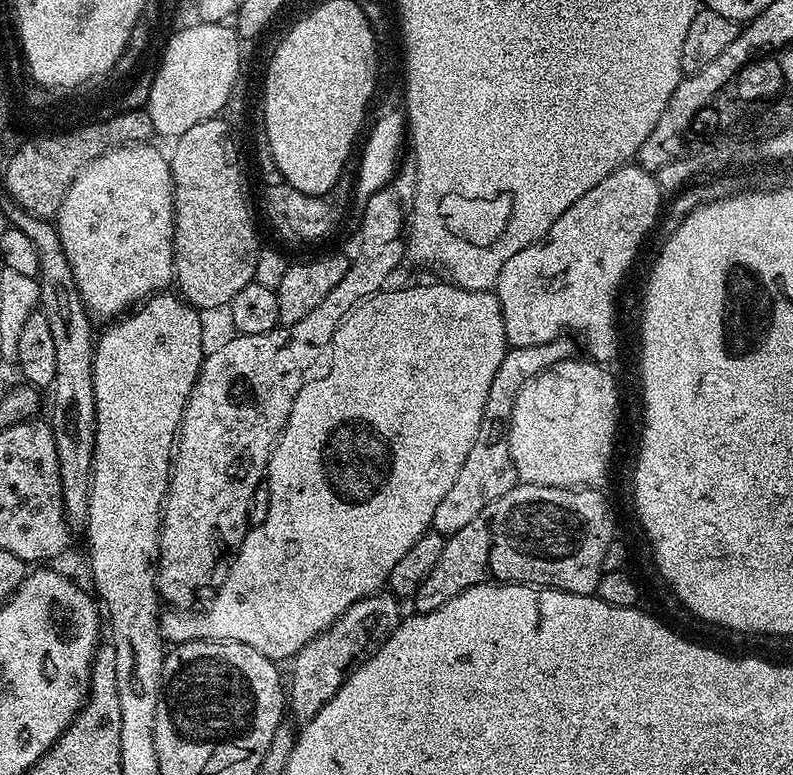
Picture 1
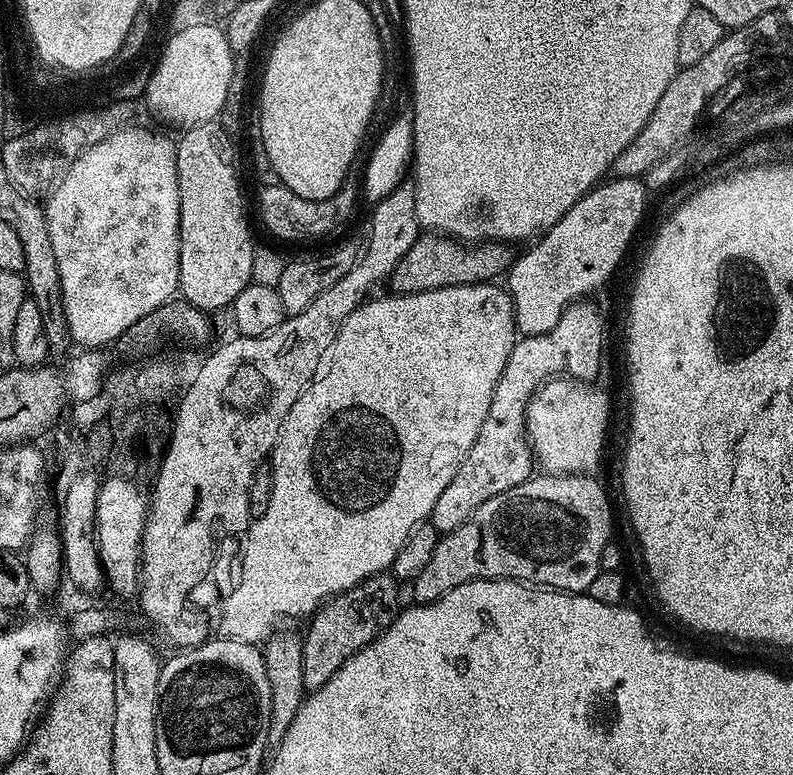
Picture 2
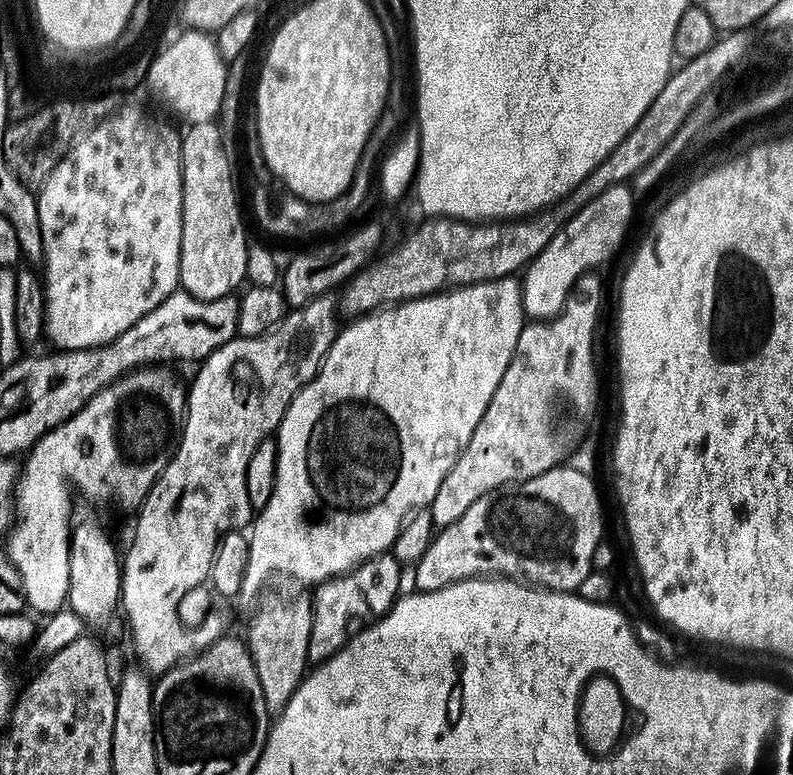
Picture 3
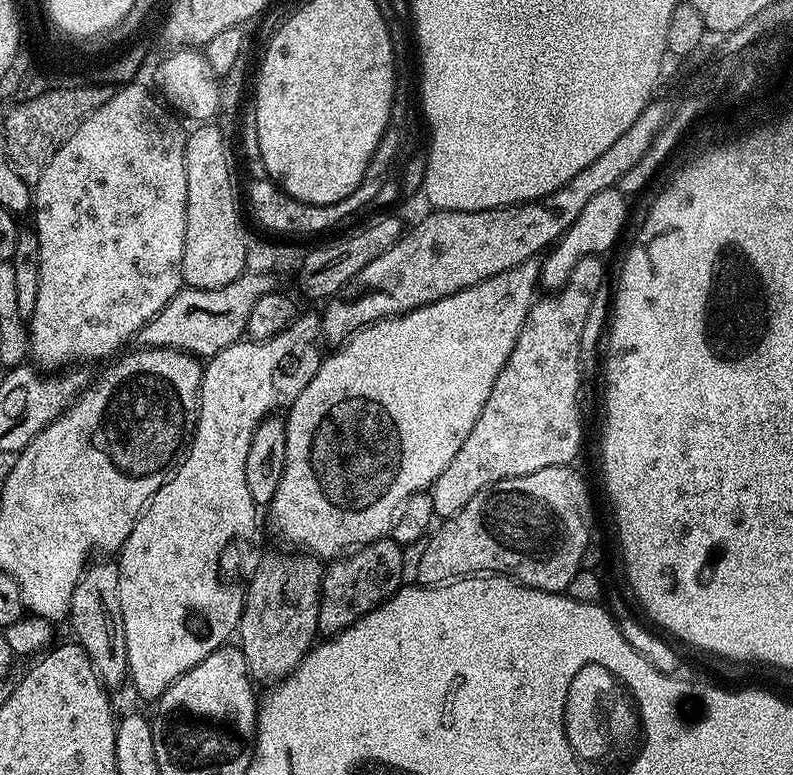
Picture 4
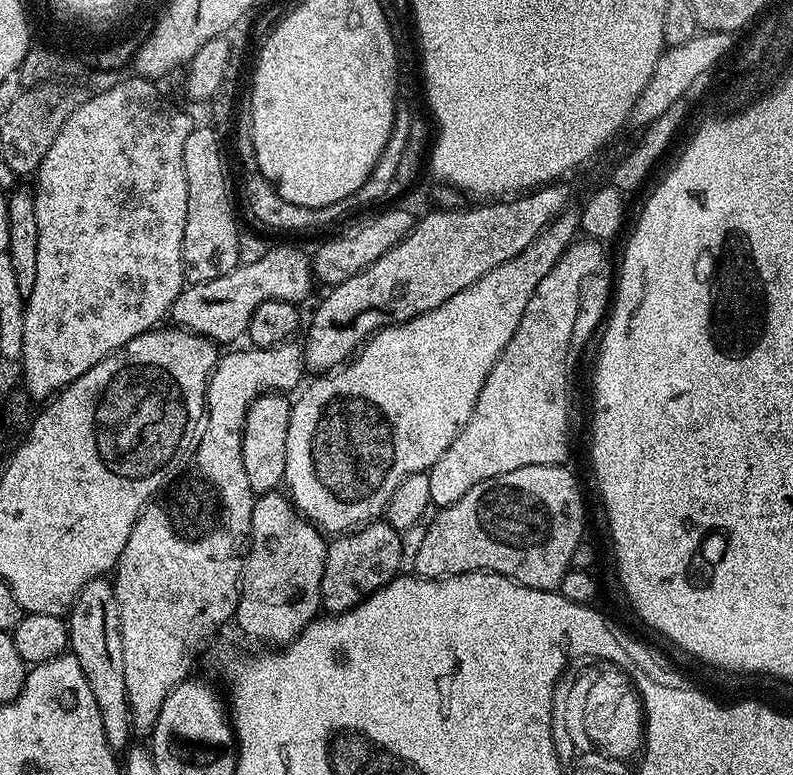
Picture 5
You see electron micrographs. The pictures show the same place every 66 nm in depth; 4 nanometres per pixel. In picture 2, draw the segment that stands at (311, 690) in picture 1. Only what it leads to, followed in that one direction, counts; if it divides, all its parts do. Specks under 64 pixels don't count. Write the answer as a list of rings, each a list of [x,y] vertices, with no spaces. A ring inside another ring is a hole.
[[[391,574],[371,576],[316,609],[307,621],[308,633],[303,633],[300,645],[305,689],[321,688],[351,656],[358,654],[358,650],[382,635],[396,621],[402,611],[398,606],[399,589],[400,584]]]

